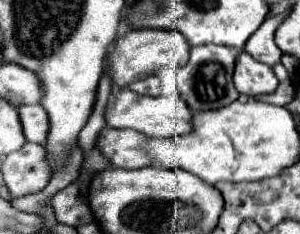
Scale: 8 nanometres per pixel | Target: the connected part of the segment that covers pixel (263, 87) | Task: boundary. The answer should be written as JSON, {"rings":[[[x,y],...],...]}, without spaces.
{"rings":[[[243,51],[237,59],[233,81],[235,81],[237,91],[249,97],[273,93],[279,85],[279,79],[275,77],[273,69],[265,63],[255,61],[247,51]]]}

